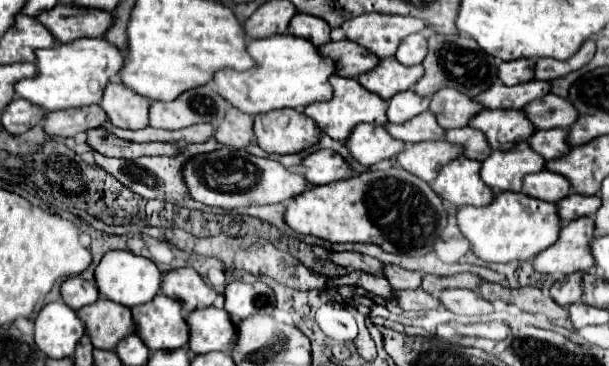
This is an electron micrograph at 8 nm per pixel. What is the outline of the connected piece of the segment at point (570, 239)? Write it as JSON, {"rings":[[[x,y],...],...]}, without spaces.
{"rings":[[[583,216],[571,220],[559,232],[559,240],[547,250],[539,252],[531,262],[539,274],[573,274],[577,270],[587,270],[593,266],[593,256],[589,252],[589,240],[593,232],[593,216]]]}

